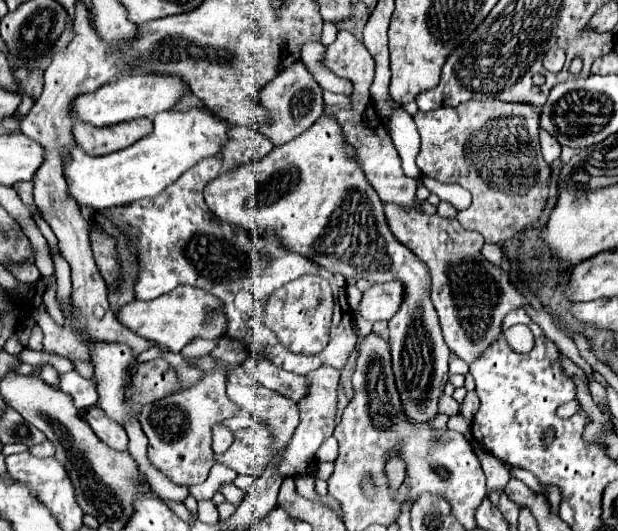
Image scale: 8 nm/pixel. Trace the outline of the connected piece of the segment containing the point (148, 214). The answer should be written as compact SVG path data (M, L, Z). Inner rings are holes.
M234 126L232 128L232 144L224 148L222 160L202 160L196 164L196 168L190 168L170 184L164 192L160 192L154 198L144 198L136 200L124 208L112 208L106 214L126 232L134 234L138 240L132 246L132 252L138 254L140 260L140 278L136 284L136 298L140 300L152 300L162 294L172 292L180 284L196 286L202 288L214 296L218 296L224 304L224 312L228 318L228 336L242 340L246 348L254 354L260 354L274 362L278 368L284 368L294 374L308 374L310 370L316 370L320 364L330 364L334 368L342 368L348 354L354 350L358 336L354 334L350 320L352 320L352 310L348 308L346 296L344 296L344 276L334 274L322 266L318 266L314 260L282 248L278 236L266 232L262 236L250 238L250 234L244 228L230 226L228 222L218 220L206 206L204 202L204 188L208 182L214 178L222 176L224 172L232 170L234 166L242 164L242 150L254 152L250 160L260 160L272 152L274 144L266 138L260 136L254 128L242 128ZM304 274L320 274L324 276L334 292L334 318L332 318L332 330L330 330L330 342L328 346L318 354L318 356L302 356L290 352L286 346L280 344L276 334L268 330L260 314L264 312L264 306L268 298L272 296L274 290L282 288L290 280L296 280Z

